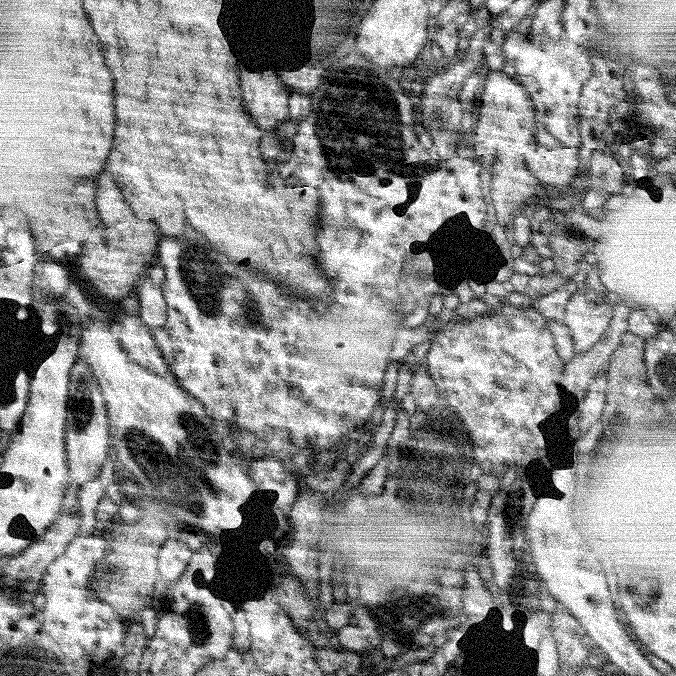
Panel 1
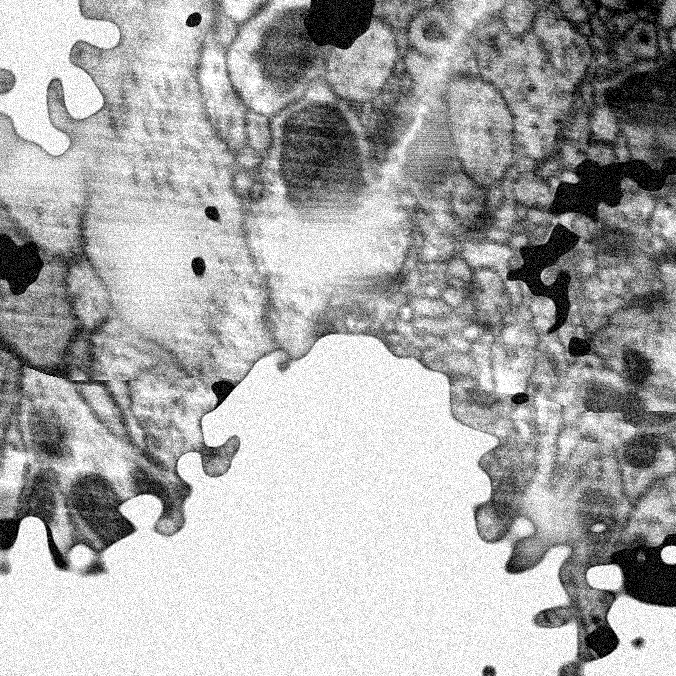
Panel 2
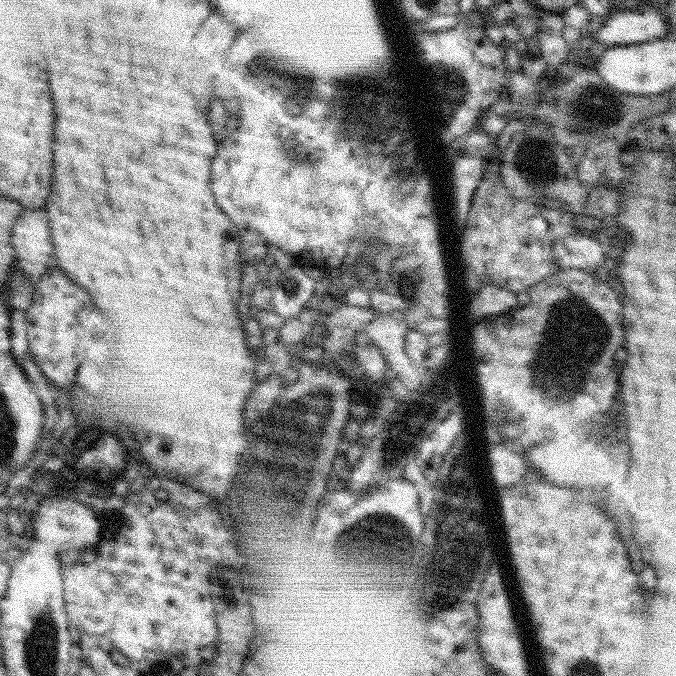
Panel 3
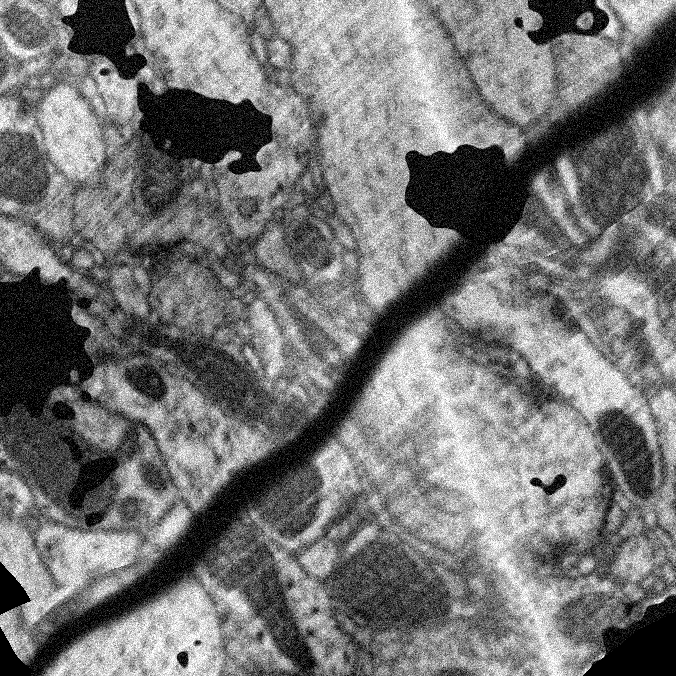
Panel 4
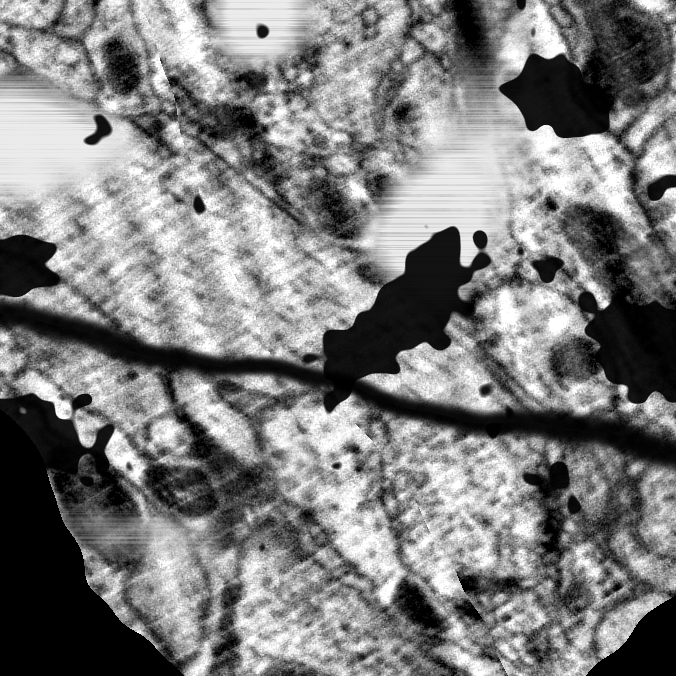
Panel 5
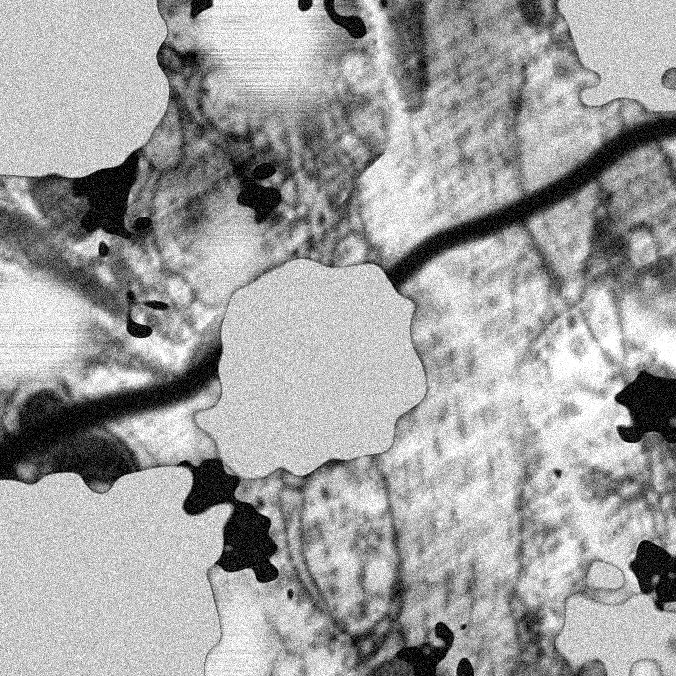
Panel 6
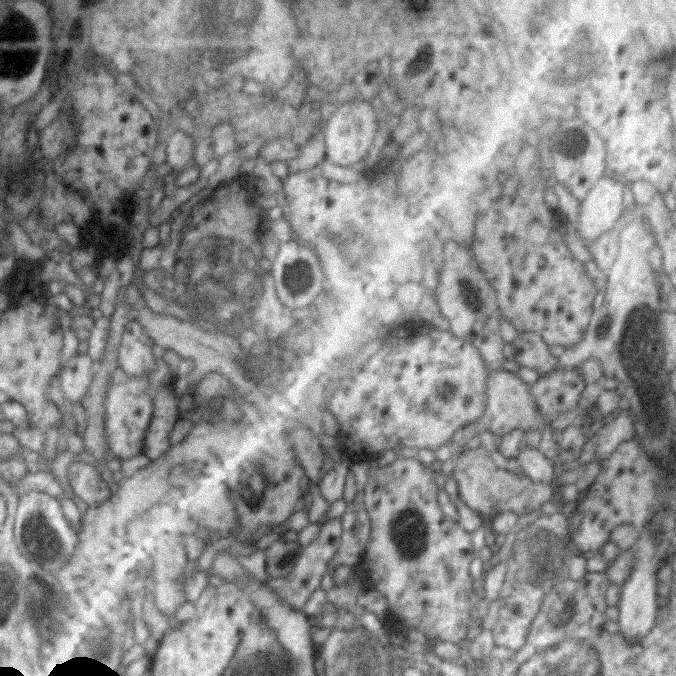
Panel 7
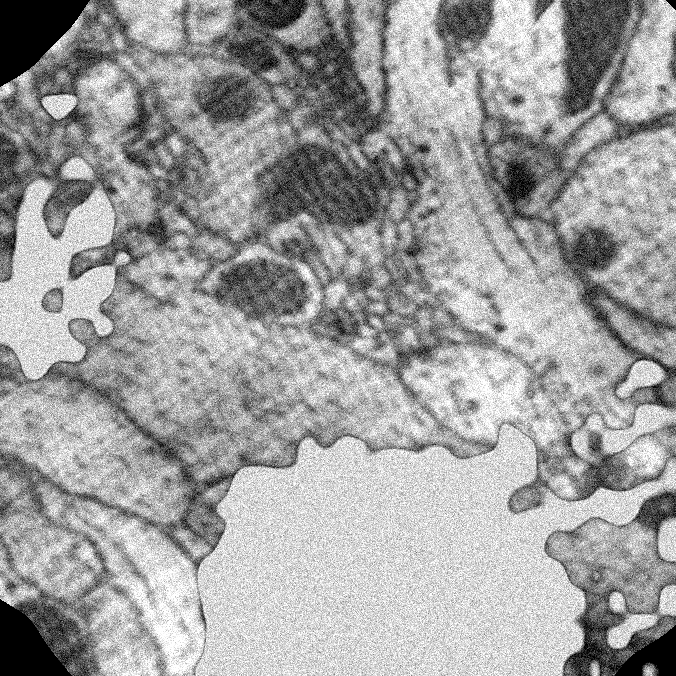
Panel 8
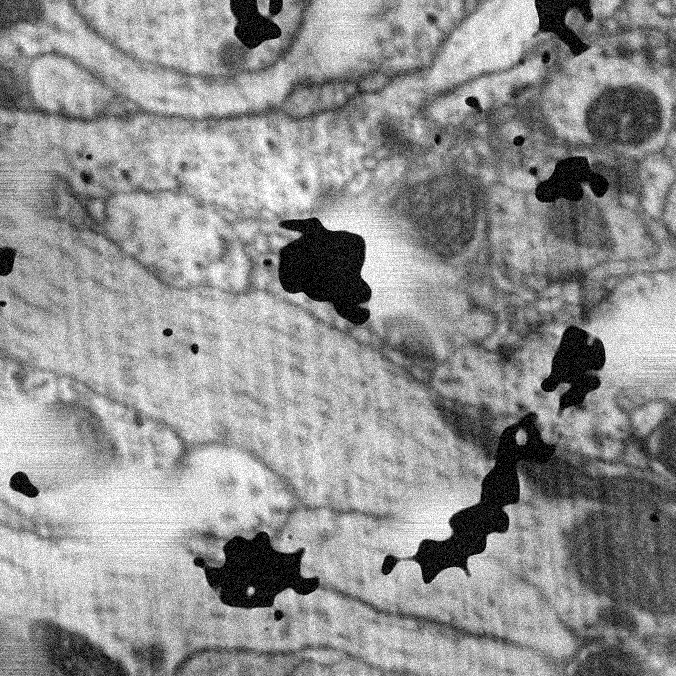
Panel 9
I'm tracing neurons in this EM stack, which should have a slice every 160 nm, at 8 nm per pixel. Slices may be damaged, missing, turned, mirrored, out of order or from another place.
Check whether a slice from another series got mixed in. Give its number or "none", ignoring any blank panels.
7

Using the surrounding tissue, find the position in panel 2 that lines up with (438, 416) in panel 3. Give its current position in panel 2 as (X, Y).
(542, 428)

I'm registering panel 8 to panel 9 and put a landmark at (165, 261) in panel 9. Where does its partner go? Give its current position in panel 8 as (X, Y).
(480, 418)

